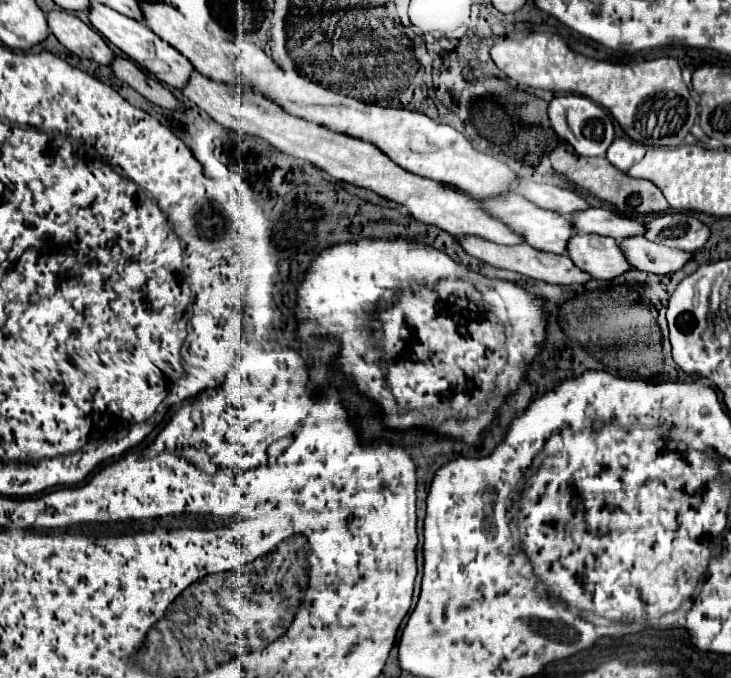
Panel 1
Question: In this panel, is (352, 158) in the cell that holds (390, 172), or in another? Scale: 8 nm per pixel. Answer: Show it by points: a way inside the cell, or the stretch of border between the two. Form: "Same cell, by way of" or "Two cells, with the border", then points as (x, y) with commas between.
Same cell, by way of (371, 172)

